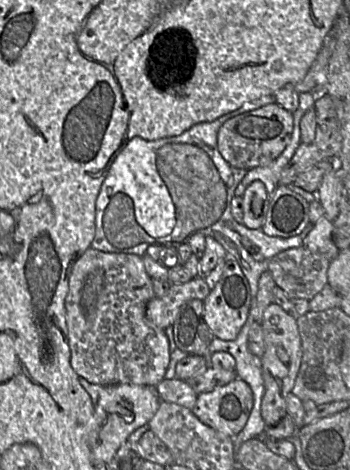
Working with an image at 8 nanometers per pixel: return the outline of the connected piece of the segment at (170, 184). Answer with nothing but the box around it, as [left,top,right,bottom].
[90,95,314,454]

